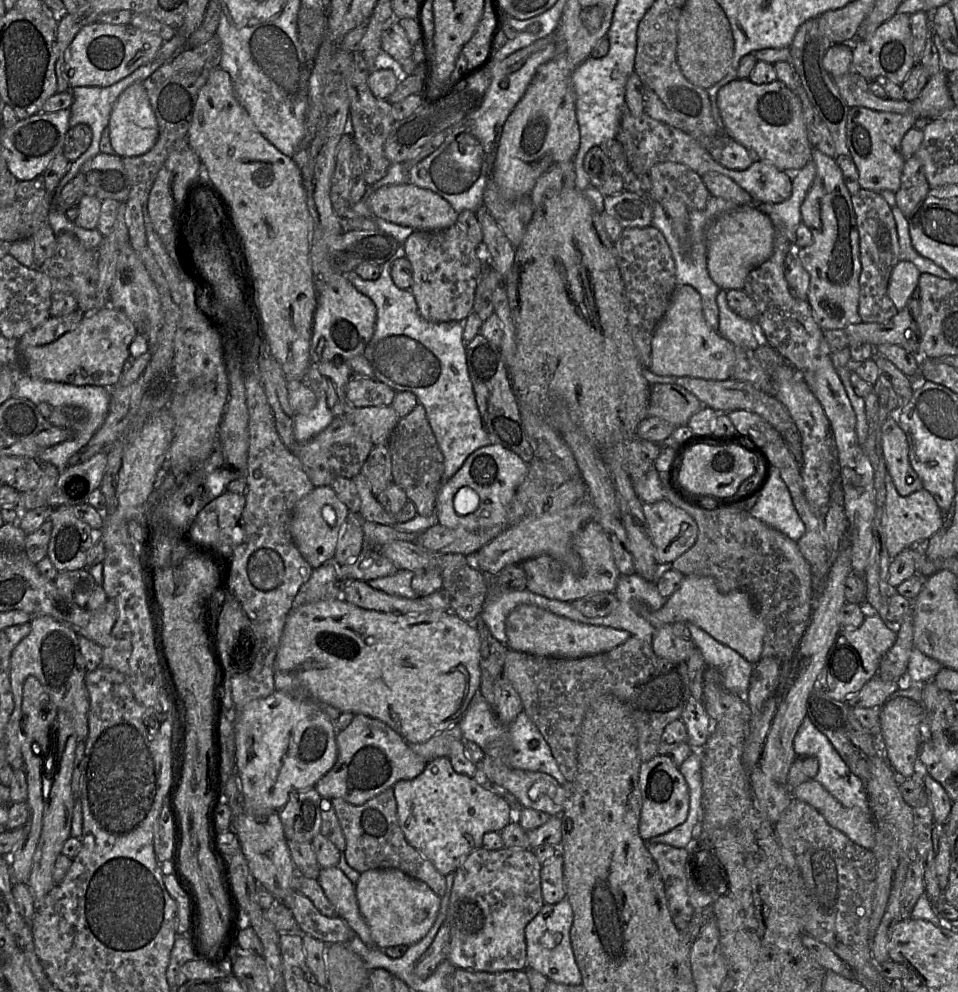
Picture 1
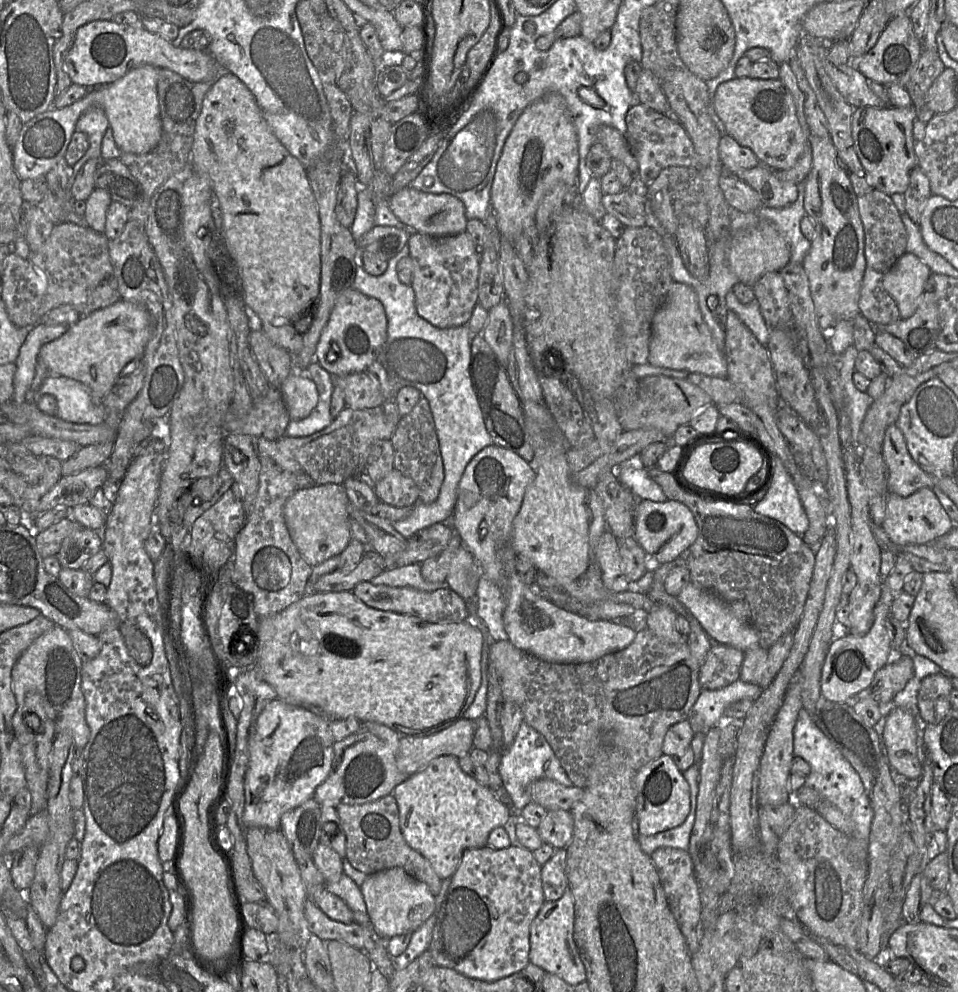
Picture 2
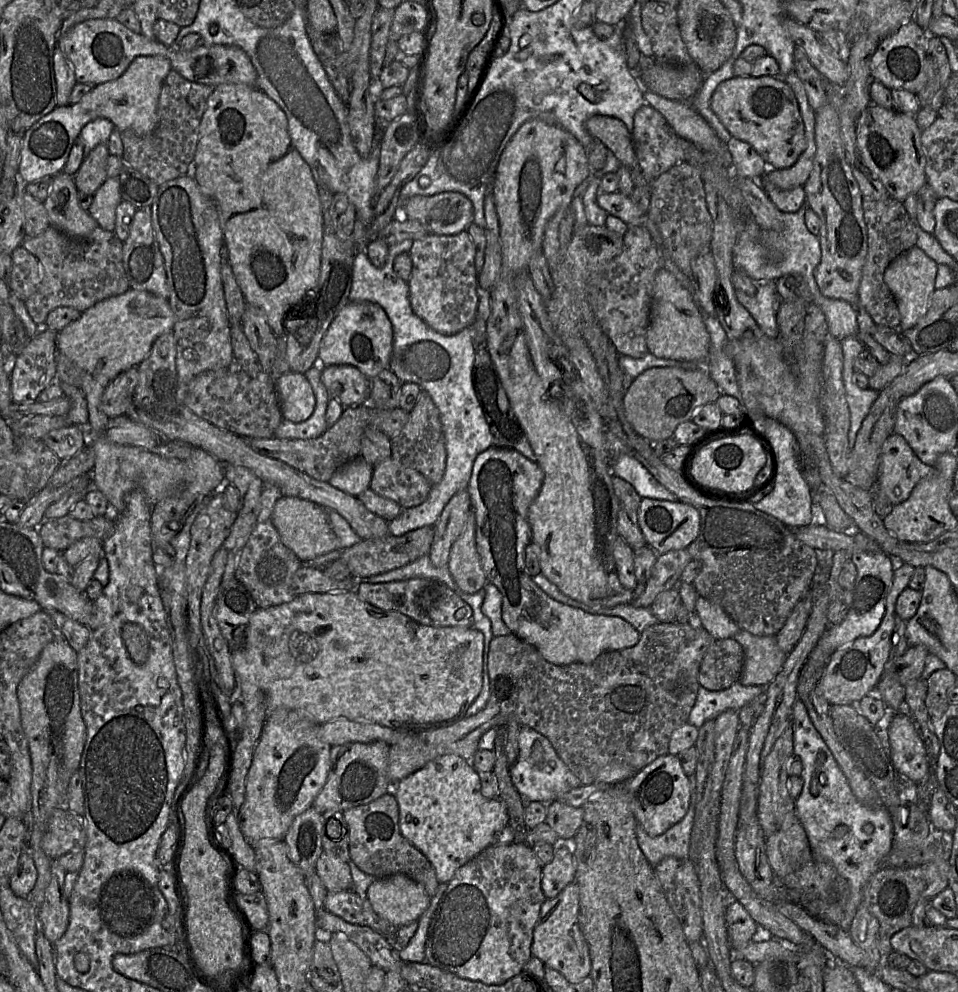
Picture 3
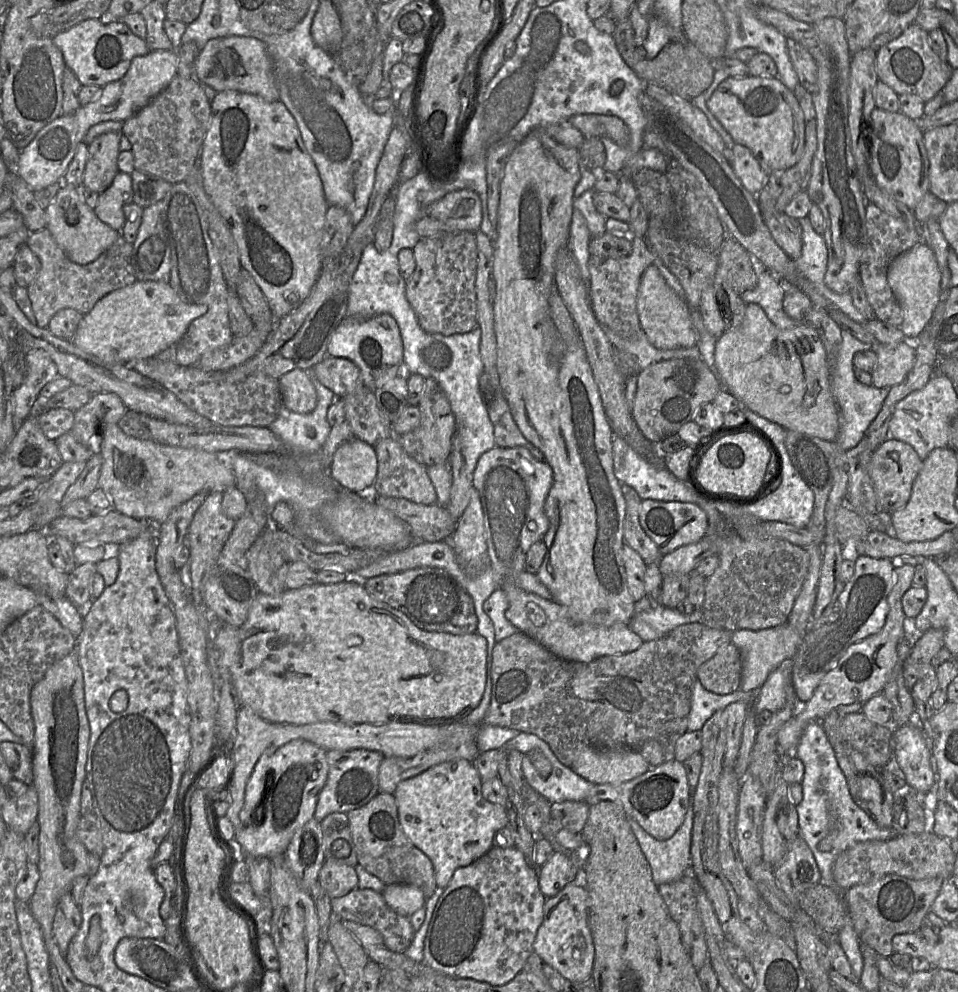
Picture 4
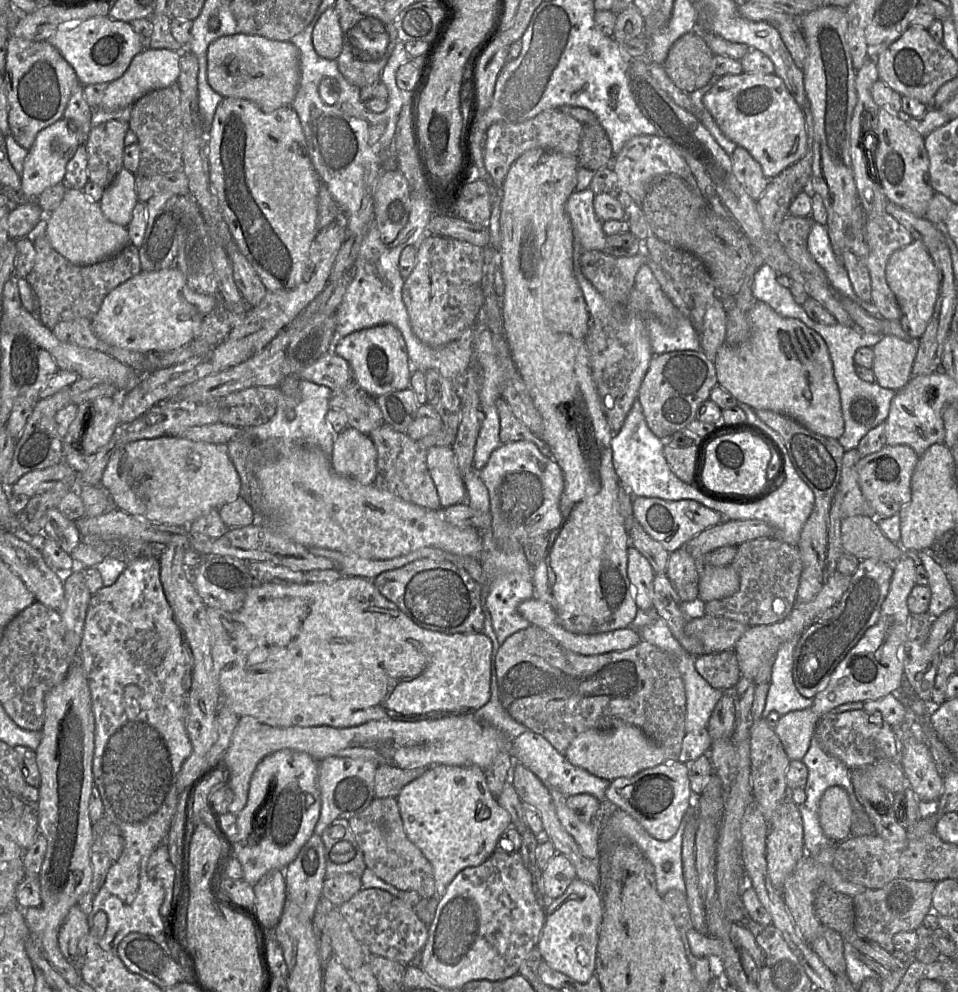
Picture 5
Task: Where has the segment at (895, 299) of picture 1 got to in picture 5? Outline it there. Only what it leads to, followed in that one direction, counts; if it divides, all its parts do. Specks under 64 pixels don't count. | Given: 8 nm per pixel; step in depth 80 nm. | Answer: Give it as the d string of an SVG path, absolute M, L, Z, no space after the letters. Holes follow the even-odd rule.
M918 240L895 251L886 266L886 281L900 308L900 324L913 339L924 333L938 297L939 277L927 247Z

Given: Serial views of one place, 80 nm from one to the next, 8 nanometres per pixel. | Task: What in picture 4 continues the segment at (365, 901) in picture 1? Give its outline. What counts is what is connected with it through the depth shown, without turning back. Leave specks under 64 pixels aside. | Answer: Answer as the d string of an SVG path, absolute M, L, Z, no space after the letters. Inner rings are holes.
M407 884L386 885L381 894L393 911L405 917L424 907L427 900L418 887Z

